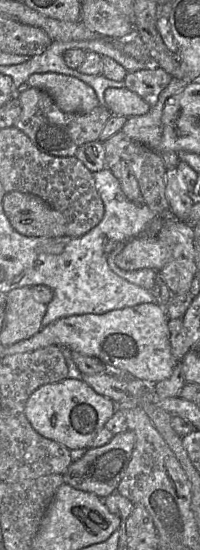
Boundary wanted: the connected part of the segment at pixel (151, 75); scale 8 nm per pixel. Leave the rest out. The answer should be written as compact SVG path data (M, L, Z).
M159 67L128 72L124 79L124 88L136 93L150 106L154 106L160 93L172 80L172 76Z

